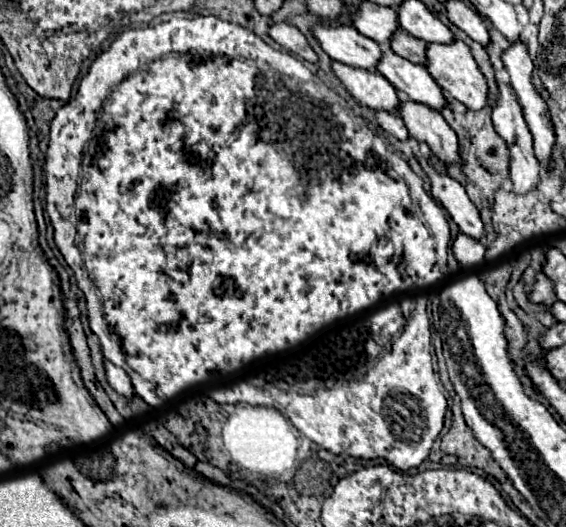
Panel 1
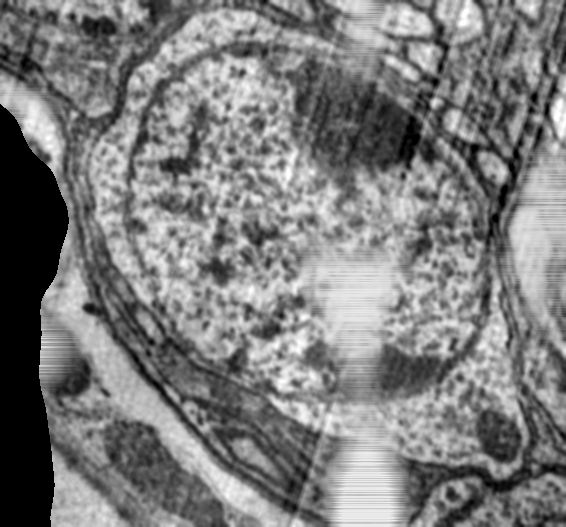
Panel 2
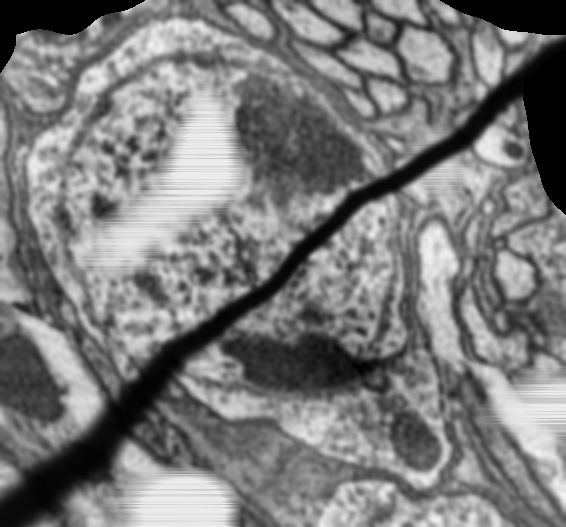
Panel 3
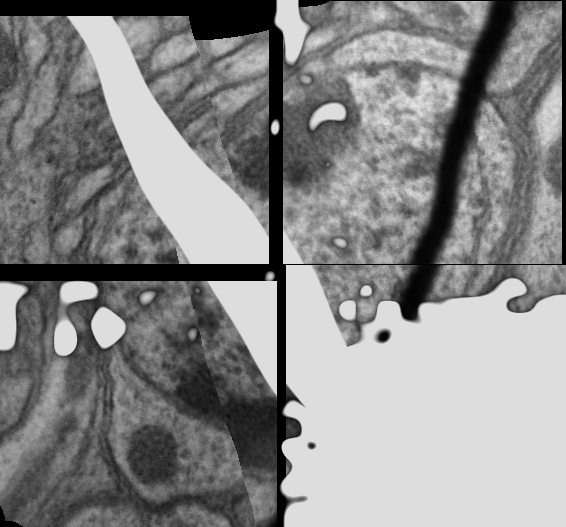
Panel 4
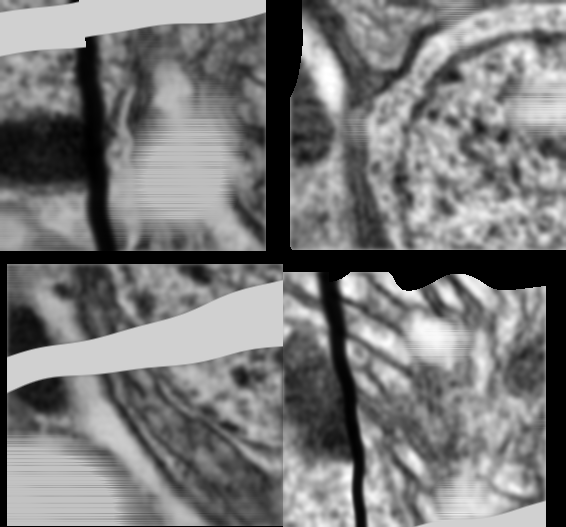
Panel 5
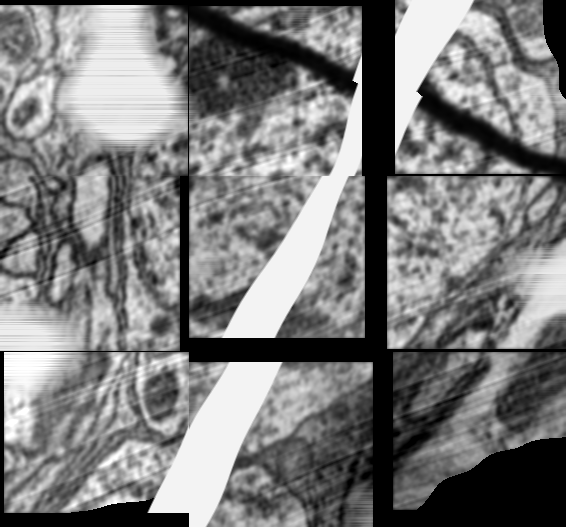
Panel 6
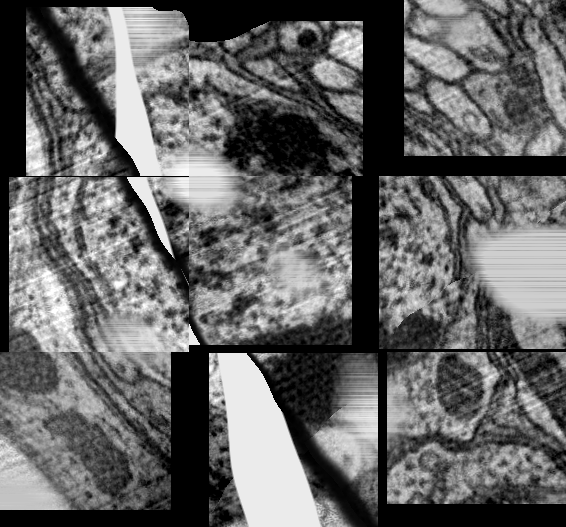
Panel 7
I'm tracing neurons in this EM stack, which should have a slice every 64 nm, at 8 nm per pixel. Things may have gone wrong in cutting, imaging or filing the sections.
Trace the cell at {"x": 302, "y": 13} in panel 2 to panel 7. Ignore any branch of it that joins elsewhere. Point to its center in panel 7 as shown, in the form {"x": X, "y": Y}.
{"x": 267, "y": 68}

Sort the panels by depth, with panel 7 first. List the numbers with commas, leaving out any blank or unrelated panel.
7, 1, 4, 5, 3, 2, 6

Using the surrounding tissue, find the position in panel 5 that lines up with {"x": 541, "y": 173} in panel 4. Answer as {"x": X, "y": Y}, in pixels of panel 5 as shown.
{"x": 342, "y": 139}

